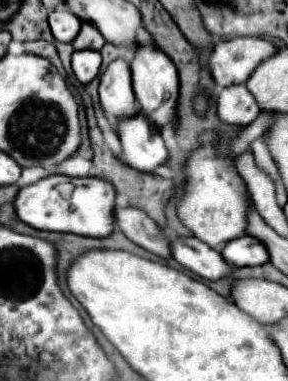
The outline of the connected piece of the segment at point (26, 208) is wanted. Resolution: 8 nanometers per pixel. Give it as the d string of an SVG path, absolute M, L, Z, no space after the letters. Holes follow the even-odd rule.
M48 176L38 180L36 184L24 186L16 194L16 214L22 222L36 230L46 230L46 232L72 232L80 236L108 236L108 230L112 230L114 218L112 218L112 208L114 208L114 190L112 184L100 178L72 178L72 176ZM70 182L74 186L72 194L68 198L60 196L56 190L58 184Z

